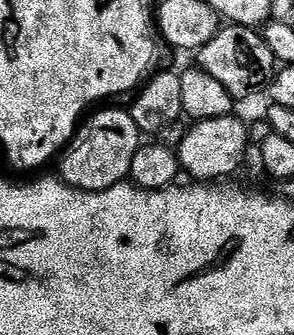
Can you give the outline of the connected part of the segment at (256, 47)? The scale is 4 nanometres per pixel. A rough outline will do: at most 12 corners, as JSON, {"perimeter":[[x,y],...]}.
{"perimeter":[[221,26],[200,48],[200,70],[236,101],[278,70],[263,34]]}

